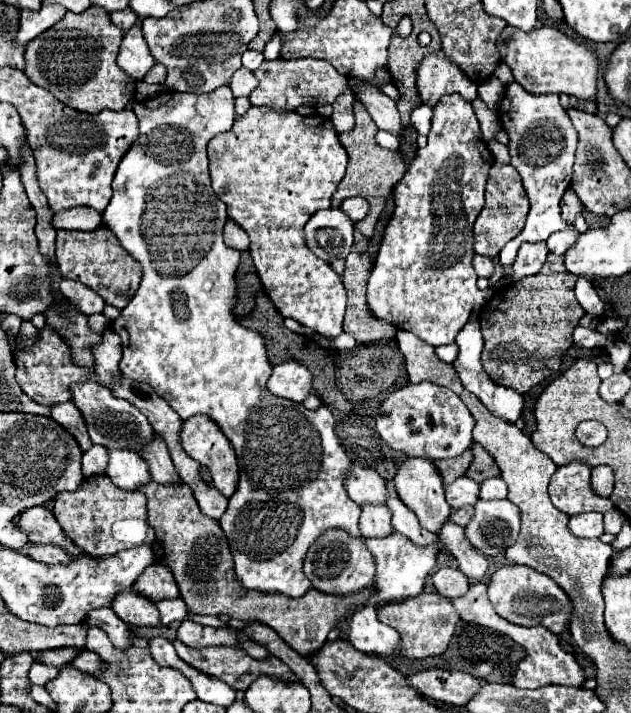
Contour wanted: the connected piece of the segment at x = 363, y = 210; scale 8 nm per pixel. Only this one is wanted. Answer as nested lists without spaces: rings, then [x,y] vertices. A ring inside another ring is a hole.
[[[351,197],[351,199],[347,199],[347,201],[341,205],[341,209],[343,209],[347,215],[351,215],[353,221],[361,221],[361,219],[367,217],[369,203],[367,203],[367,199],[363,199],[363,197]]]

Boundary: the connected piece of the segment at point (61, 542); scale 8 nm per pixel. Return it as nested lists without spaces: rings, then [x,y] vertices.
[[[31,507],[21,513],[19,527],[29,535],[31,543],[55,543],[55,547],[63,547],[71,557],[85,555],[63,535],[63,529],[59,527],[53,513],[45,507]]]

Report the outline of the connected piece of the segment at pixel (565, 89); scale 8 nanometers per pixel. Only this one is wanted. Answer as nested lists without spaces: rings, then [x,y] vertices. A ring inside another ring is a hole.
[[[545,25],[531,33],[507,27],[499,41],[499,51],[503,63],[511,67],[515,81],[523,85],[523,89],[529,93],[565,93],[577,99],[595,99],[597,95],[597,57],[591,49],[569,39],[555,27]]]

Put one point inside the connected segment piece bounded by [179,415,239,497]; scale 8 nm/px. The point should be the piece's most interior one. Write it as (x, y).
(201, 439)

